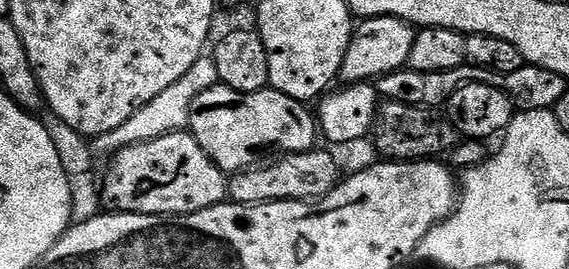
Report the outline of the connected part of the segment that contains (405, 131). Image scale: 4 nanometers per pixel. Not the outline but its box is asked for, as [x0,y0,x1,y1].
[374,100,457,161]

